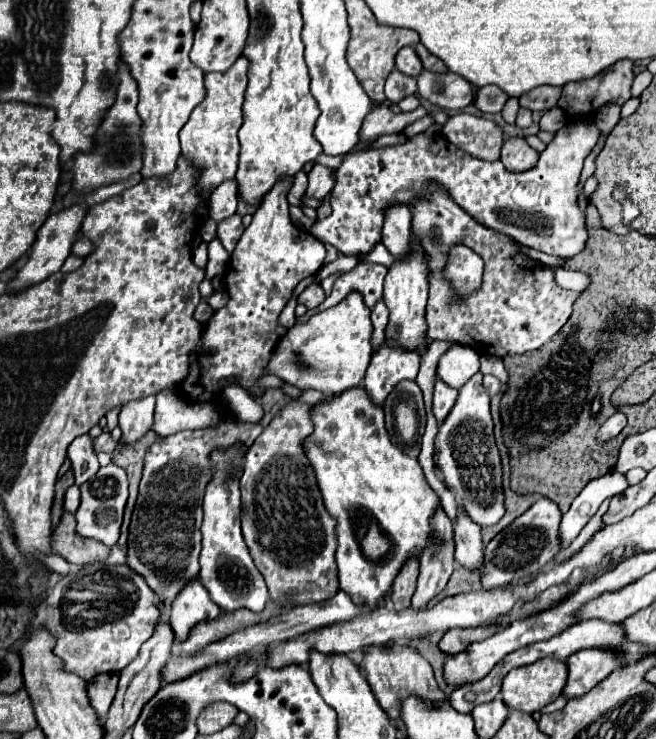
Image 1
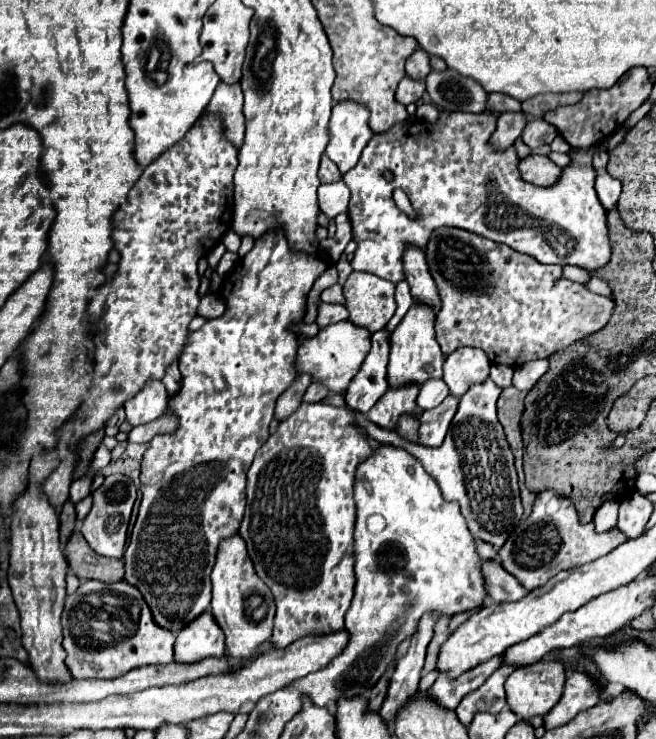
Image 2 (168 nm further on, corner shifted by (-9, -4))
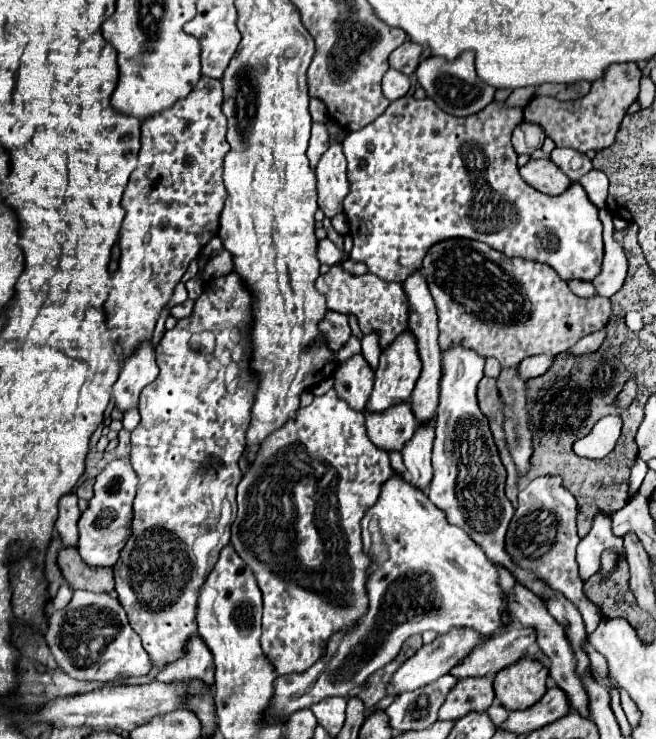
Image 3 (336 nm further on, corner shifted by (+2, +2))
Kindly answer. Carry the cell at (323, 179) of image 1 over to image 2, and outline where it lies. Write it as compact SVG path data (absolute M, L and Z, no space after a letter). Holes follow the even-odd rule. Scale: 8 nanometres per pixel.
M323 156L321 158L321 168L319 168L319 180L323 182L323 184L329 184L329 182L339 182L341 180L341 172L339 172L339 168L327 158L327 156Z

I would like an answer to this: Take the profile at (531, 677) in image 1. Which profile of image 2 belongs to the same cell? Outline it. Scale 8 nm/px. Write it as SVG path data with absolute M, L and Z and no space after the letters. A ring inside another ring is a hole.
M541 660L531 666L517 668L507 678L507 682L505 682L507 704L521 720L529 720L533 716L545 716L561 700L563 686L565 686L565 666L557 660Z

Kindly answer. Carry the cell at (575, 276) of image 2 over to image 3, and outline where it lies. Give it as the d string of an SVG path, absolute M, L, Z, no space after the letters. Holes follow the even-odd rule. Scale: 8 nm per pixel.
M570 280L568 286L570 286L570 290L572 290L576 296L580 296L580 298L592 298L592 296L596 296L596 288L594 288L592 284L588 284L588 282L574 284L574 280Z

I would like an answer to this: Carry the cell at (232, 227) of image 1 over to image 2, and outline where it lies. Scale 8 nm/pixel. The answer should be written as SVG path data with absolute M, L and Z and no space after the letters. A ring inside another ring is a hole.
M229 228L227 232L225 232L225 236L223 236L223 240L221 240L223 244L225 244L225 248L229 250L229 252L237 252L239 250L239 246L241 246L241 236L239 234L235 234L235 230L233 228Z

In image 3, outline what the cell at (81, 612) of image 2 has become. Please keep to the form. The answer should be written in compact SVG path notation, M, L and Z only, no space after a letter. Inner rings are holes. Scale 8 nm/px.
M74 592L70 604L50 616L46 642L60 668L76 680L112 684L120 678L144 676L152 668L140 636L132 632L124 608L112 594Z

